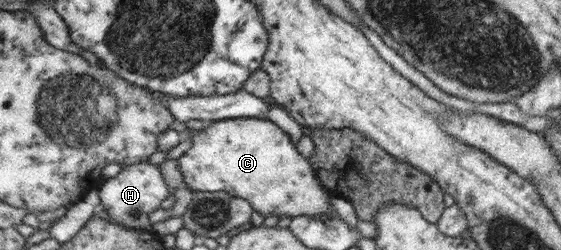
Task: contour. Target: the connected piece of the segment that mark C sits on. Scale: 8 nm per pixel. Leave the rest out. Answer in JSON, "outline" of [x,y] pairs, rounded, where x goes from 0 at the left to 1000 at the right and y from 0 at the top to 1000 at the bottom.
{"outline":[[[414,472],[376,484],[358,520],[339,524],[330,540],[340,552],[340,584],[314,636],[324,728],[340,764],[403,768],[417,788],[442,804],[455,848],[471,868],[478,856],[501,864],[561,864],[586,848],[583,776],[565,744],[551,656],[529,616],[513,536],[492,496],[472,476]]]}

